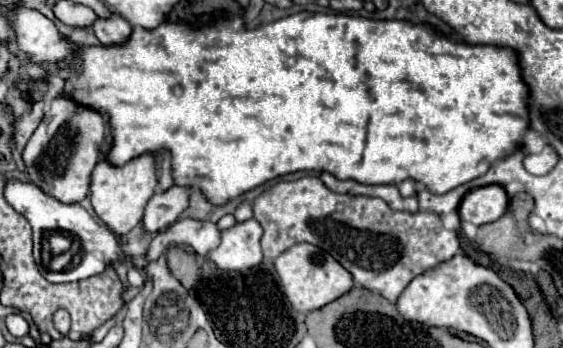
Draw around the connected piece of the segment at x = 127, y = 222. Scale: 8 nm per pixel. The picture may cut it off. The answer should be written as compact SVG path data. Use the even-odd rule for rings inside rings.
M107 131L103 147L101 147L103 159L97 163L97 167L93 171L93 179L91 179L91 203L93 203L95 213L107 223L107 227L113 233L127 235L133 227L137 227L141 223L145 205L151 199L151 195L155 193L159 165L157 165L157 159L153 153L143 153L143 155L131 159L129 163L115 167L107 159L111 147L113 147L113 135L111 135L111 131Z

